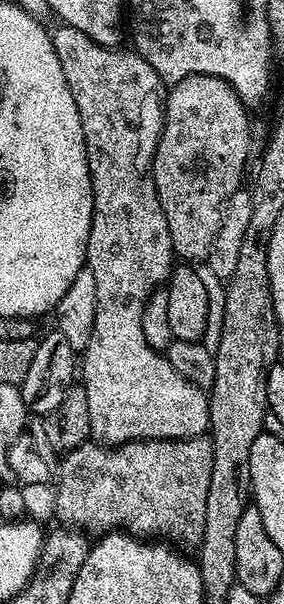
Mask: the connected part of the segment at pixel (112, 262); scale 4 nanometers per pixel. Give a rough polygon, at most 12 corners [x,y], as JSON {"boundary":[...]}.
{"boundary":[[52,32],[93,182],[102,445],[194,439],[207,391],[143,337],[175,266],[153,180],[166,84],[136,50]]}

